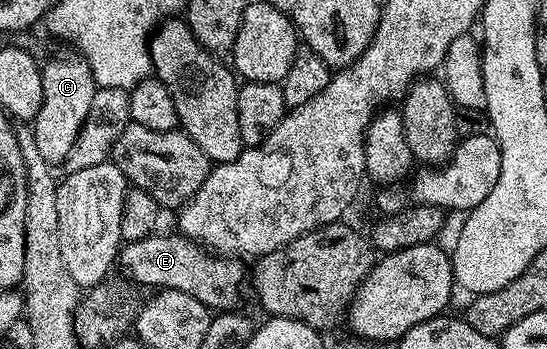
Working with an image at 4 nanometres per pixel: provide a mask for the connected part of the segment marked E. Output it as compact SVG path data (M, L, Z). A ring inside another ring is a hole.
M155 232L144 240L125 243L116 259L120 270L122 266L123 272L142 286L188 292L188 296L200 300L200 304L210 307L211 311L233 311L242 294L242 281L248 278L247 267L245 270L242 267L245 265L237 257L219 256L181 233L162 233Z

